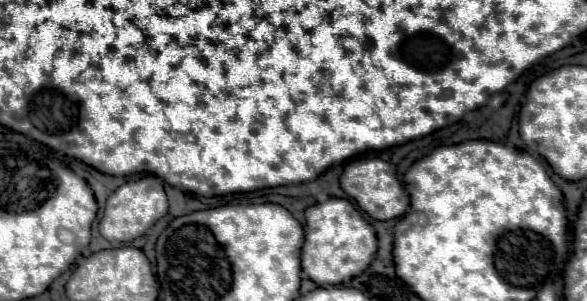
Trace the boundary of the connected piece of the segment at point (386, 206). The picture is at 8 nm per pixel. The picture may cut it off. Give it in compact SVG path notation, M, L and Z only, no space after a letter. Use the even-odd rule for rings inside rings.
M381 158L351 160L341 174L341 188L349 198L357 202L363 212L375 220L393 220L409 210L409 196L395 176L395 166Z

